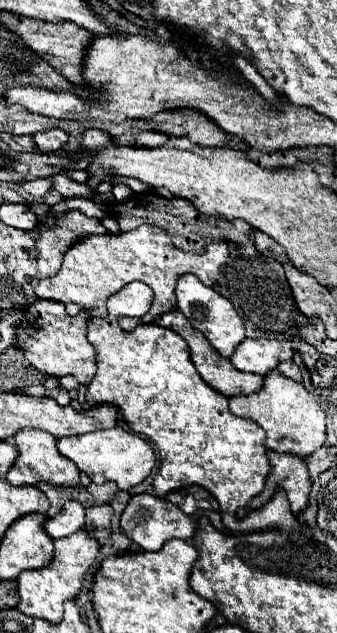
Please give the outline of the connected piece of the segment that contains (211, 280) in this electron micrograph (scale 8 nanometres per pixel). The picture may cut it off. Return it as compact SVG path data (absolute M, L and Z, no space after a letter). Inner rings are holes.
M139 226L121 234L87 234L81 236L73 246L67 248L59 272L51 278L45 278L37 286L39 298L49 298L63 302L69 316L77 316L79 310L89 310L91 316L107 318L105 302L111 294L119 292L125 284L141 280L153 290L153 302L147 312L147 322L153 322L157 316L175 308L175 282L177 276L191 272L207 286L213 286L219 278L221 266L229 260L229 248L225 242L205 244L201 254L179 250L165 230L157 226Z

